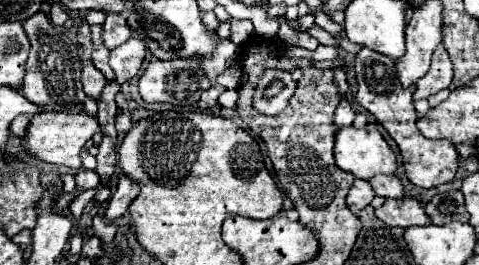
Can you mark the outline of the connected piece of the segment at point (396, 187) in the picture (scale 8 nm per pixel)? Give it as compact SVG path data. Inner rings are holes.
M377 175L371 177L369 183L381 197L403 197L403 185L395 175Z

